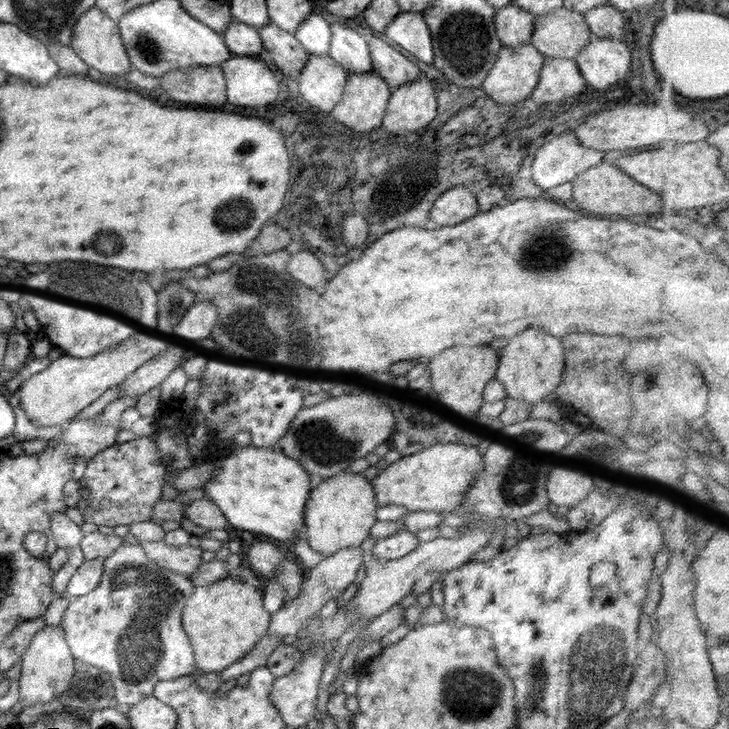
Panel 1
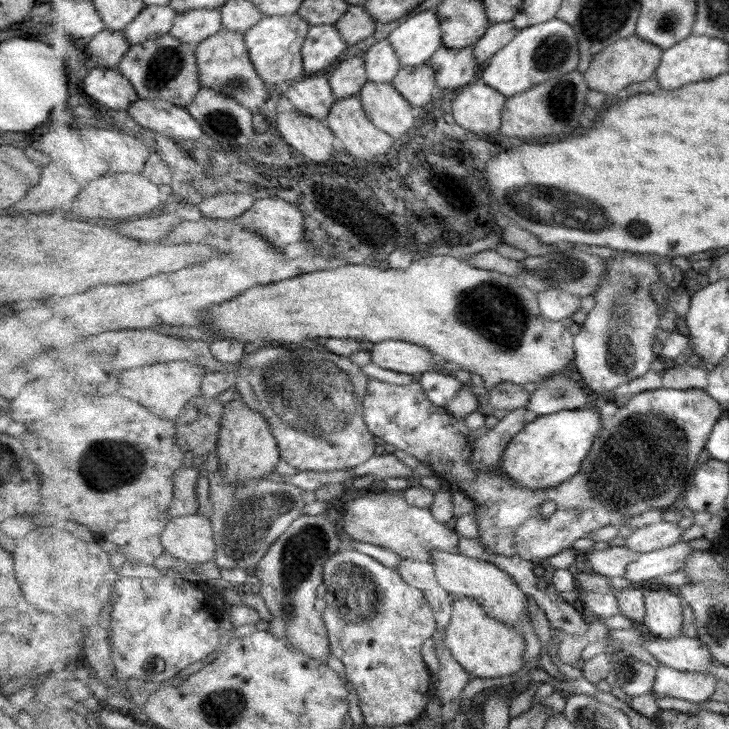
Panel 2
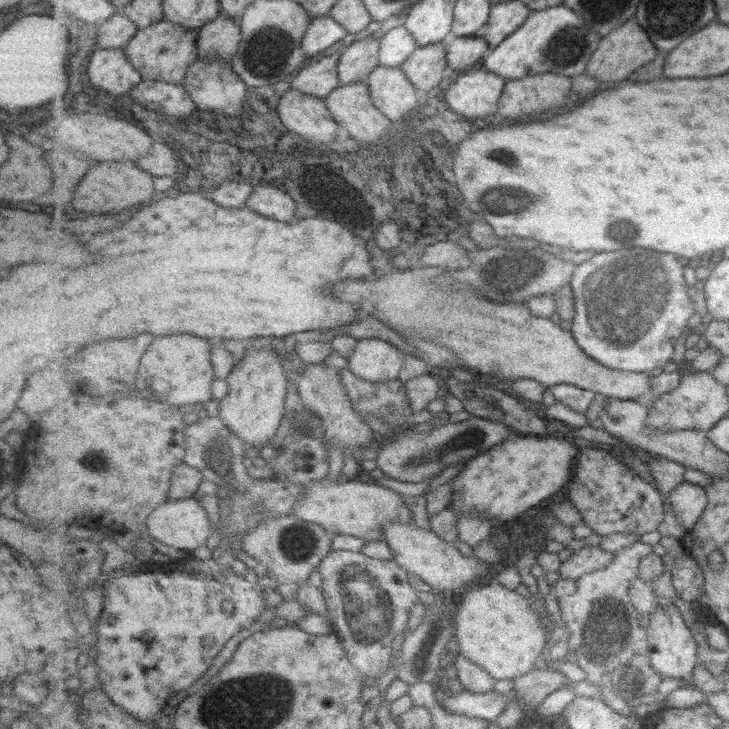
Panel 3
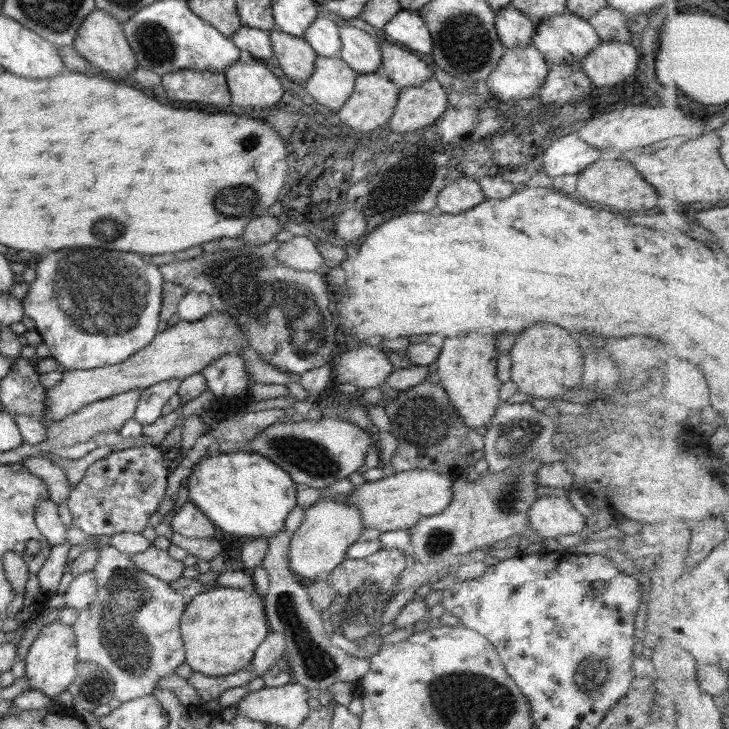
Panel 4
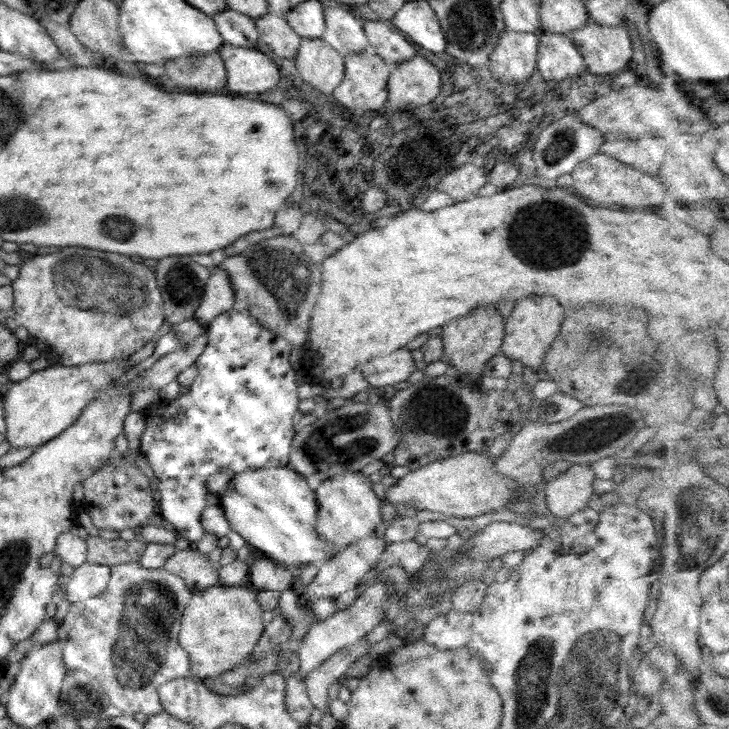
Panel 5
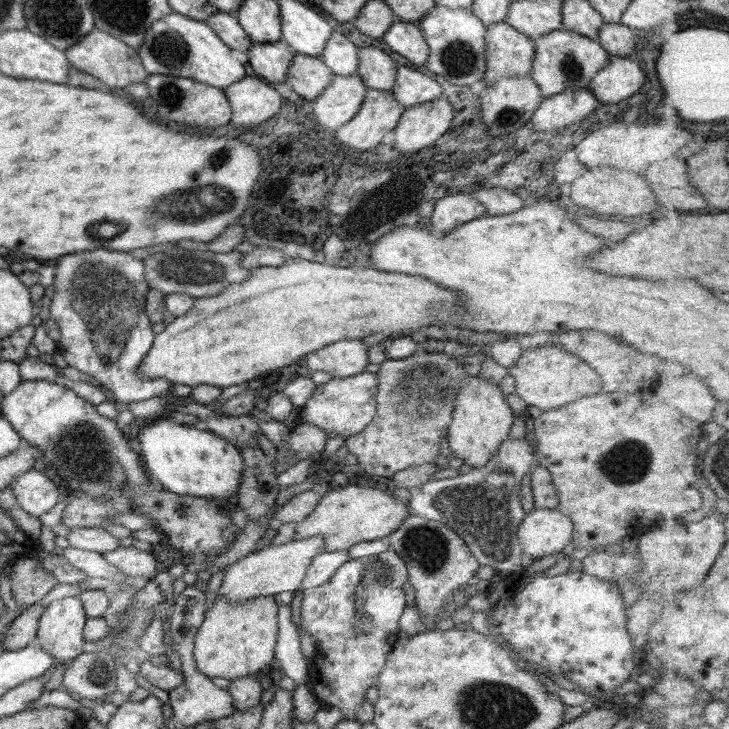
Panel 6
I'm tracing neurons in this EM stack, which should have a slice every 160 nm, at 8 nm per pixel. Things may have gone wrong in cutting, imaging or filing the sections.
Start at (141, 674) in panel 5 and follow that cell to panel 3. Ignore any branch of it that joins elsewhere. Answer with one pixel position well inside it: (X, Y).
(604, 628)

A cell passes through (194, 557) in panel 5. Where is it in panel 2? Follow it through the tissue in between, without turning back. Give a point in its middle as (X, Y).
(613, 562)

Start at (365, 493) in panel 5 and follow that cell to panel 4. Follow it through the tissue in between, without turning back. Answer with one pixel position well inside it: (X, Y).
(329, 528)

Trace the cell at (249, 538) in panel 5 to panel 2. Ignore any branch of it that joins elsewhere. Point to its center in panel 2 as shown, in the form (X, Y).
(552, 449)

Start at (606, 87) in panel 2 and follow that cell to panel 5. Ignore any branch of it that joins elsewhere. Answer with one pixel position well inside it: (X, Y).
(95, 22)

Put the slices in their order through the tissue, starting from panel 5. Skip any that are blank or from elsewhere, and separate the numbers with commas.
5, 1, 4, 3, 6, 2

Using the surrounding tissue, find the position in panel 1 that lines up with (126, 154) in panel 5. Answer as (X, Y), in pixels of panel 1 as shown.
(122, 166)

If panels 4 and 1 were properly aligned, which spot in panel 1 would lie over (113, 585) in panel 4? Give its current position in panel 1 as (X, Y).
(116, 578)

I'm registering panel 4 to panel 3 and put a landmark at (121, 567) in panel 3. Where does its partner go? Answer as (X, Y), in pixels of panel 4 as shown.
(607, 567)

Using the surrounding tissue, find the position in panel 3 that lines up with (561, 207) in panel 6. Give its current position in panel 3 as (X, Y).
(167, 207)

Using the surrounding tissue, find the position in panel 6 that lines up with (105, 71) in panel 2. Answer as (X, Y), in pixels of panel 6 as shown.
(623, 71)

